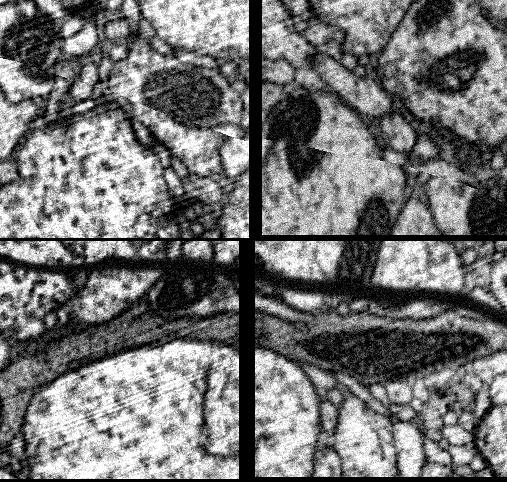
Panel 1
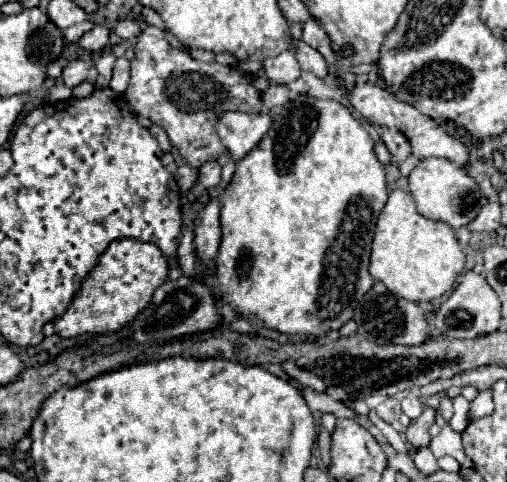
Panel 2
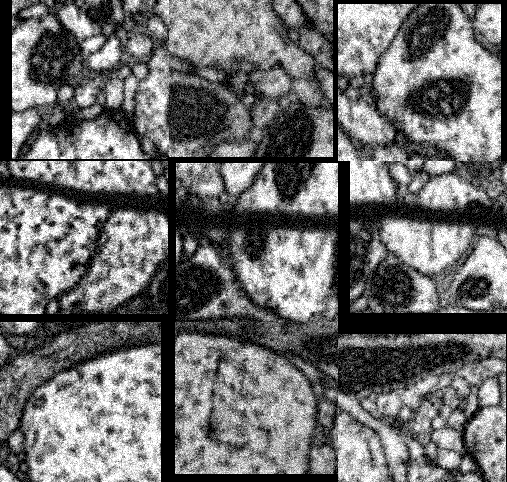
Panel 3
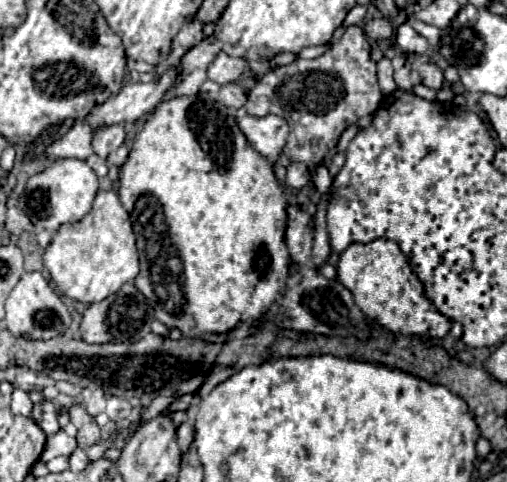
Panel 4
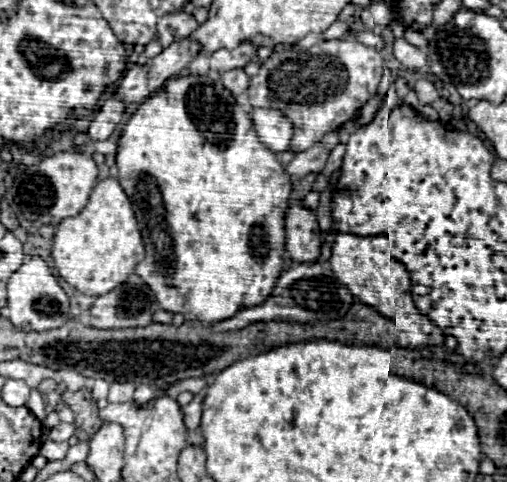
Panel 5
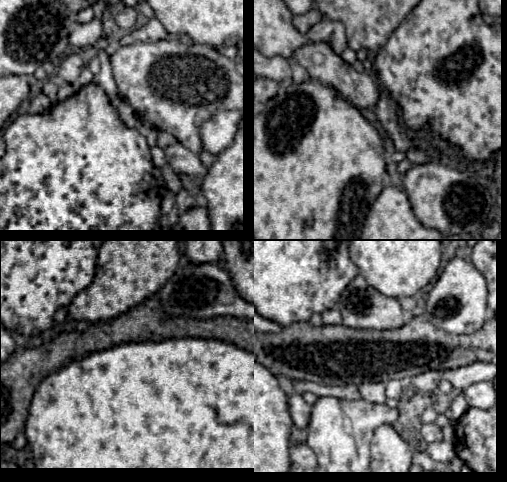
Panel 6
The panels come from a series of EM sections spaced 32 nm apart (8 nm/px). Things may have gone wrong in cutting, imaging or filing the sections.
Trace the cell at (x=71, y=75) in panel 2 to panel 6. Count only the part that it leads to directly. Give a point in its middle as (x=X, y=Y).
(x=70, y=70)

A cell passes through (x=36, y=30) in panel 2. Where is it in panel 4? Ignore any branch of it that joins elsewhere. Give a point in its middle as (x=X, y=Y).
(x=488, y=50)

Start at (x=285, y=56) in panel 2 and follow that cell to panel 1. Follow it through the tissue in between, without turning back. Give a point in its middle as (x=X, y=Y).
(x=279, y=71)

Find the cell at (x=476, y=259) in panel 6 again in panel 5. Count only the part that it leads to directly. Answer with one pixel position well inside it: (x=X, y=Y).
(x=5, y=256)

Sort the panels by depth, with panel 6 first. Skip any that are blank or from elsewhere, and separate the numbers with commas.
6, 5, 1, 3, 4, 2

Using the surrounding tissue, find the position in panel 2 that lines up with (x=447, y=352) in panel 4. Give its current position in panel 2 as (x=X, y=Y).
(x=59, y=352)

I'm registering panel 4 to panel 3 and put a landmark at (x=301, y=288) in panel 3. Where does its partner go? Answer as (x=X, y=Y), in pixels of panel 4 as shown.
(x=214, y=302)

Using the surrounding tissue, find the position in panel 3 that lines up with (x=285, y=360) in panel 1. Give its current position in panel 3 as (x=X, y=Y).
(x=279, y=358)

